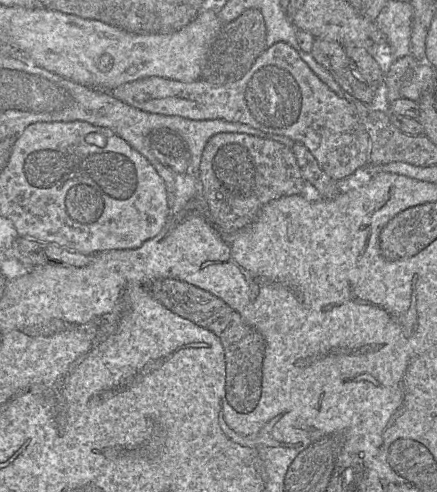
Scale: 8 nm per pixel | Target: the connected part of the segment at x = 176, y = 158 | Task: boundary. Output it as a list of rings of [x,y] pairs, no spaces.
[[[166,128],[150,131],[149,146],[155,158],[175,174],[187,173],[190,151],[182,137]]]

